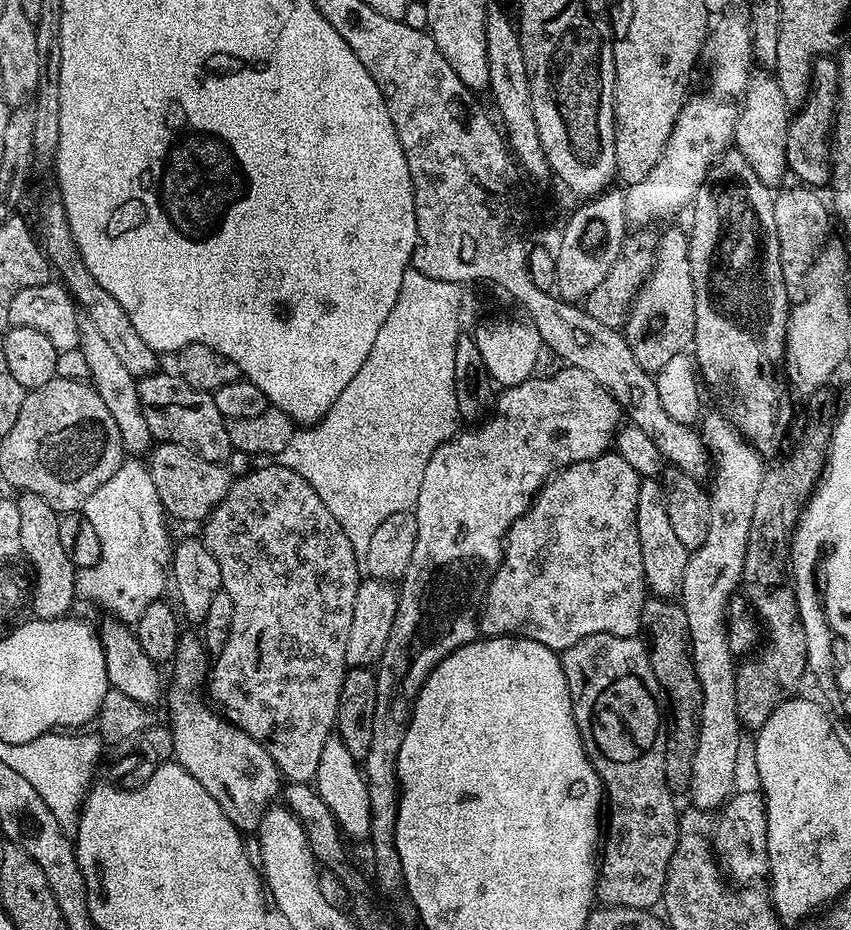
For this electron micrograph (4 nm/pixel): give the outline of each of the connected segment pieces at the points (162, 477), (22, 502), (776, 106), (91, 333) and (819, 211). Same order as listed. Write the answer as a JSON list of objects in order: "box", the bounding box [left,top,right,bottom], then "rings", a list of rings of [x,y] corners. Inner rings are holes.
[{"box":[150,442,233,522],"rings":[[[160,442],[151,449],[150,471],[158,490],[160,501],[164,504],[169,517],[177,516],[180,520],[203,522],[210,513],[226,498],[232,487],[233,477],[228,476],[224,464],[215,464],[195,456],[186,446]]]},{"box":[16,492,78,620],"rings":[[[20,492],[16,500],[22,514],[22,548],[34,573],[34,587],[30,593],[30,608],[37,620],[59,620],[67,617],[72,603],[78,600],[78,569],[72,562],[66,540],[60,537],[61,517],[38,494]]]},{"box":[735,79,790,186],"rings":[[[775,79],[760,80],[751,85],[744,94],[744,102],[736,123],[735,151],[750,162],[750,170],[754,170],[757,181],[761,184],[775,186],[788,172],[786,158],[786,134],[790,123],[790,109],[786,98],[782,98],[782,90]]]},{"box":[80,328,153,458],"rings":[[[88,328],[81,335],[80,355],[82,354],[87,368],[94,376],[93,383],[103,391],[100,397],[103,404],[110,411],[110,416],[114,418],[116,430],[122,438],[123,448],[127,455],[138,458],[145,455],[153,445],[152,432],[146,425],[145,416],[140,410],[140,399],[137,394],[137,379],[126,372],[120,360],[118,360],[111,345],[101,334],[93,328]]]},{"box":[774,186,830,289],"rings":[[[795,186],[789,192],[775,197],[774,226],[778,230],[780,239],[780,265],[782,266],[782,278],[788,289],[795,289],[795,284],[805,283],[810,269],[813,267],[812,259],[816,251],[824,244],[828,236],[828,216],[830,220],[830,208],[820,197],[819,191],[808,186]]]}]

